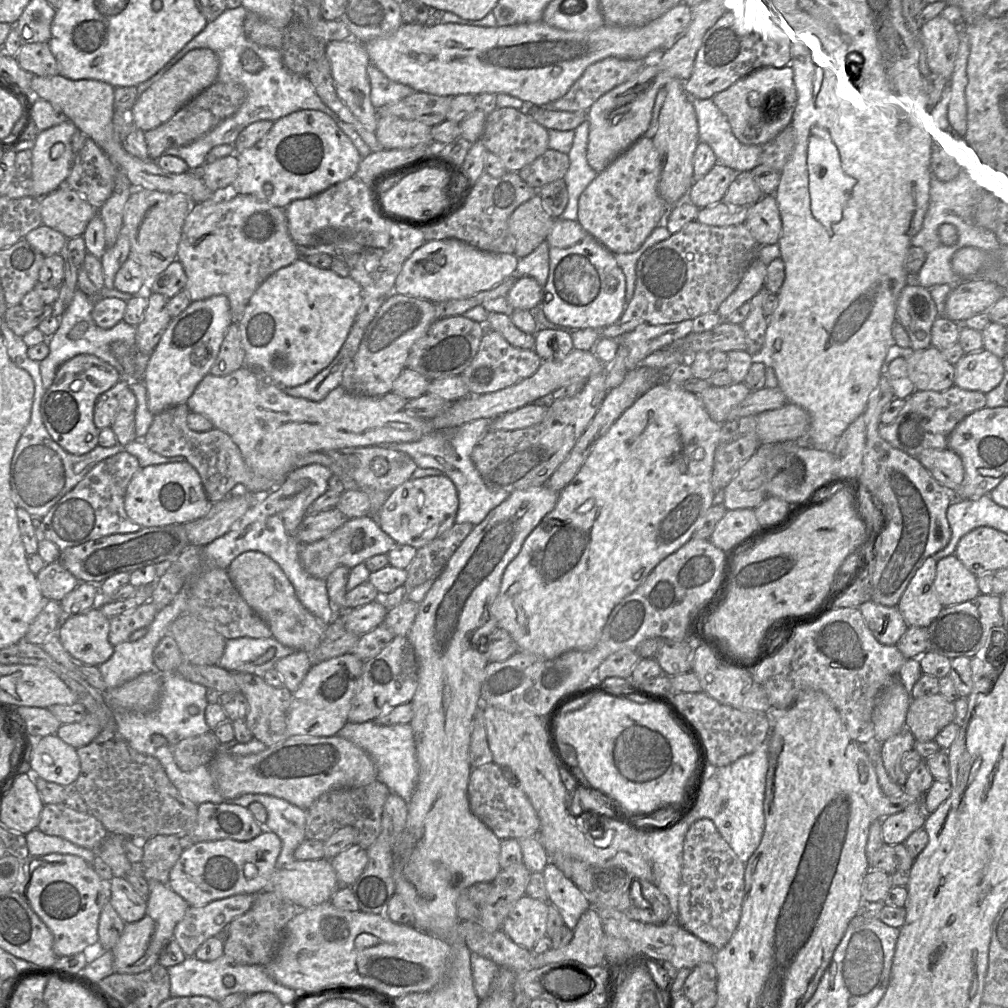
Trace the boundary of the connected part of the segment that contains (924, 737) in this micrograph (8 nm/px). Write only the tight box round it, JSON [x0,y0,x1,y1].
[905,693,955,742]

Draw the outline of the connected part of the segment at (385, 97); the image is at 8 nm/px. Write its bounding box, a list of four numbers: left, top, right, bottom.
[367,64,416,109]

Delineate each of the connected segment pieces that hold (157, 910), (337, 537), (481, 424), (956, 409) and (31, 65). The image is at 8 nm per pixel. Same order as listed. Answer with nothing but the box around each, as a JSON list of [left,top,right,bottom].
[[112,880,189,974],[299,516,396,579],[379,418,509,526],[881,385,986,457],[14,42,59,77]]

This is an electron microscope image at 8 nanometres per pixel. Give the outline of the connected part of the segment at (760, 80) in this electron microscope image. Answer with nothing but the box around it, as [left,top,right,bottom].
[711,65,798,145]

